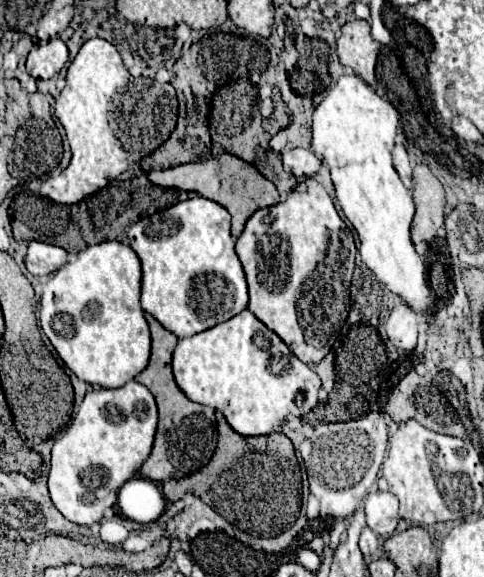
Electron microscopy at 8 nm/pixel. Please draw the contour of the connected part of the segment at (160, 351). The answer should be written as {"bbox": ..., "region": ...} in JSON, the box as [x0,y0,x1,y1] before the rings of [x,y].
{"bbox":[135,313,217,483],"region":[[[149,313],[145,315],[149,327],[151,327],[151,361],[145,371],[141,371],[135,379],[143,383],[155,397],[159,407],[159,425],[155,433],[155,445],[149,455],[149,459],[141,467],[141,475],[145,479],[151,479],[155,483],[161,483],[165,479],[181,479],[187,475],[193,475],[203,465],[209,463],[215,445],[217,445],[217,425],[215,425],[215,411],[211,407],[199,405],[189,401],[183,391],[179,391],[173,373],[171,373],[171,355],[177,345],[177,337],[167,331],[157,319],[153,319]]]}

